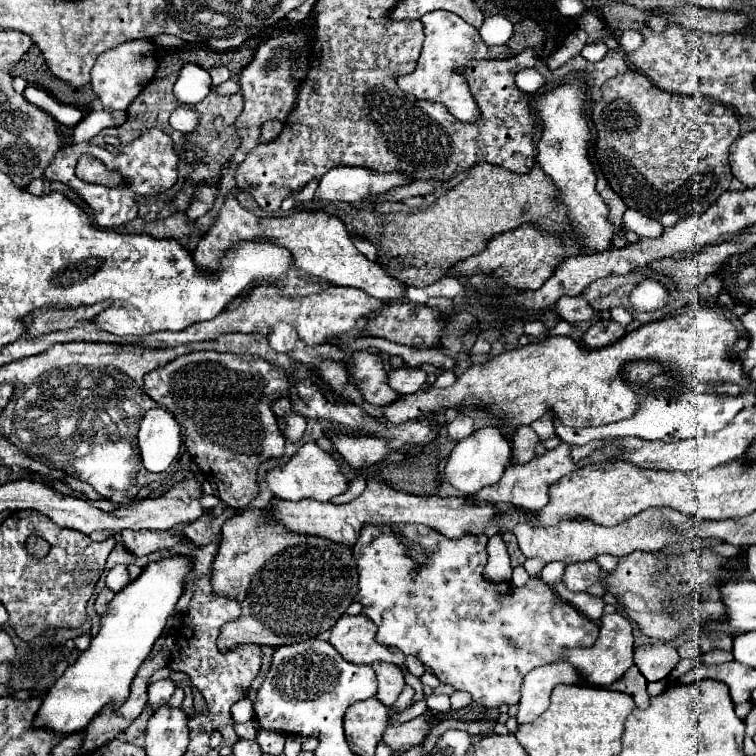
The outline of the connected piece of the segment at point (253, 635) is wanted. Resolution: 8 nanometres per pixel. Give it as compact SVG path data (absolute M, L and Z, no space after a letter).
M266 504L264 508L250 508L224 522L220 548L212 564L212 586L216 594L238 598L242 606L242 618L221 628L218 638L221 652L230 652L246 644L278 648L306 642L330 630L354 602L358 592L358 568L350 546L332 542L328 538L290 532L286 526L282 526L282 522L276 520L270 504Z

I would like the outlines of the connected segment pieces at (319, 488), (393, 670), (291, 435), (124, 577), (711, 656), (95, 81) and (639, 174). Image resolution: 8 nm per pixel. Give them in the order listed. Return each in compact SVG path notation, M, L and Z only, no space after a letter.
M310 442L310 444L304 444L300 448L300 452L290 458L288 464L284 464L282 468L276 468L276 470L268 472L266 482L272 488L272 492L278 498L282 498L282 500L298 502L298 500L304 500L304 498L314 498L318 502L330 502L334 496L344 494L348 490L348 482L350 480L342 472L342 468L334 460L334 456L326 454L314 442Z
M372 662L372 670L378 678L378 694L376 698L384 706L392 706L404 688L404 674L398 666L388 662Z
M290 412L284 416L284 428L282 428L282 436L288 440L288 442L298 442L304 434L304 428L306 428L306 418L296 414L296 412Z
M114 566L114 568L106 574L106 586L108 586L112 592L120 592L128 582L130 582L130 578L128 578L126 566Z
M710 650L706 654L700 654L700 662L702 664L722 664L722 662L728 662L732 660L732 652L724 652L724 650Z
M138 40L138 42L124 42L98 56L92 70L92 88L102 100L105 109L126 110L144 90L144 86L152 82L156 72L154 54L156 54L154 40Z
M628 70L626 74L602 84L602 96L592 104L590 116L598 132L594 138L594 158L608 184L628 208L658 220L662 226L674 226L688 214L706 210L728 190L732 180L728 148L740 136L740 122L728 106L702 96L664 92L656 88L648 76Z

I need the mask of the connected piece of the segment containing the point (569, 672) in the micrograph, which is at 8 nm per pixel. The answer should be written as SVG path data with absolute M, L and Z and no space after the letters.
M552 662L552 664L534 668L524 678L520 710L516 720L520 724L526 724L538 718L548 708L550 694L558 684L582 686L582 676L578 674L578 670L574 670L572 664L566 664L566 662Z

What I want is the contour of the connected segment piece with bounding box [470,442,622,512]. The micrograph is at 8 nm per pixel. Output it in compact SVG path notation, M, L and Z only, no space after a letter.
M560 442L556 448L548 450L546 454L542 456L536 456L532 462L524 464L524 466L510 466L504 474L502 474L502 480L496 482L494 486L488 486L488 488L482 488L478 494L470 494L470 500L472 502L486 502L486 504L512 504L512 506L518 506L518 508L524 508L524 510L540 510L546 506L548 502L548 488L550 484L558 482L558 478L562 478L564 474L570 474L572 470L584 466L586 462L588 464L596 464L596 462L608 462L608 460L614 460L622 450L618 446L606 446L598 452L594 452L590 458L582 460L580 464L574 464L572 458L570 458L570 446L566 442Z

